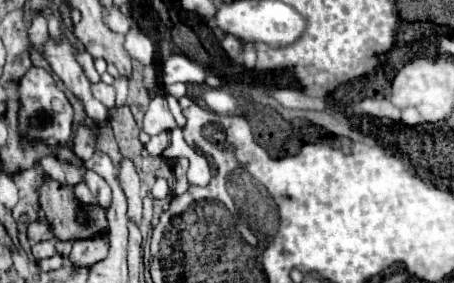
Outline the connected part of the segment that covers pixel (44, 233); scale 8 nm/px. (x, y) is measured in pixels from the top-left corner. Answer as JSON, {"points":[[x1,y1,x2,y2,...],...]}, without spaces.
{"points":[[34,221,28,225,28,239,38,243,38,241,48,241,52,239,52,231,50,231,50,225,48,223,42,223,42,221]]}

